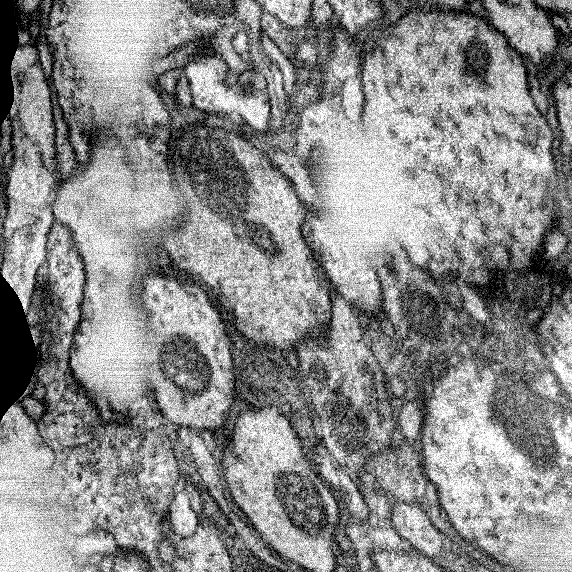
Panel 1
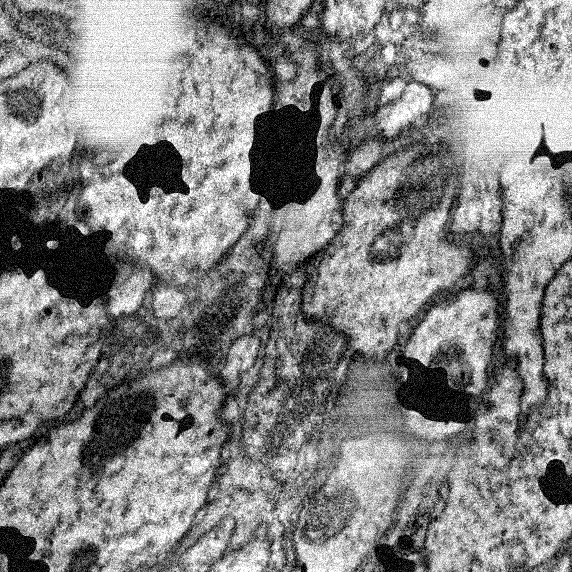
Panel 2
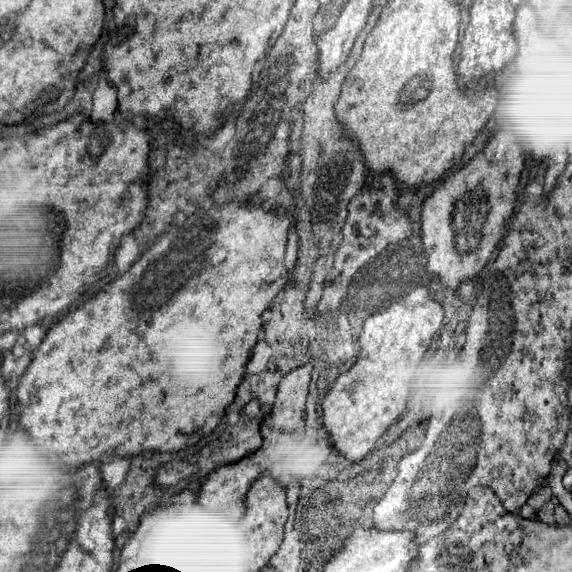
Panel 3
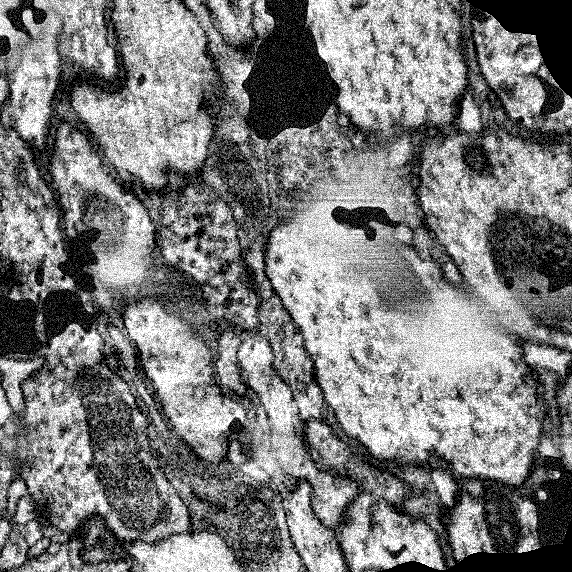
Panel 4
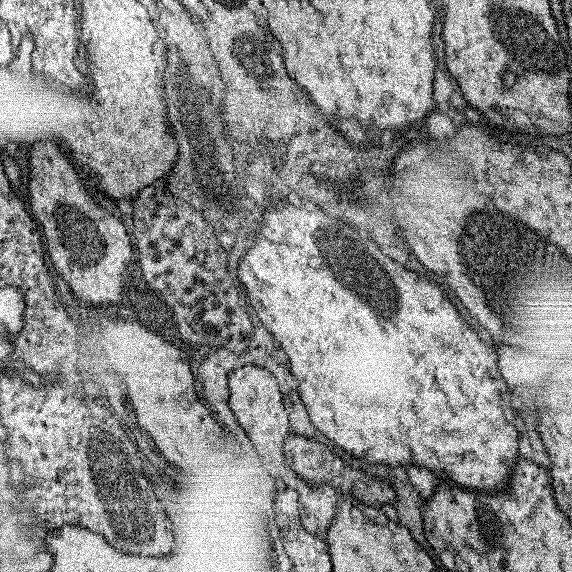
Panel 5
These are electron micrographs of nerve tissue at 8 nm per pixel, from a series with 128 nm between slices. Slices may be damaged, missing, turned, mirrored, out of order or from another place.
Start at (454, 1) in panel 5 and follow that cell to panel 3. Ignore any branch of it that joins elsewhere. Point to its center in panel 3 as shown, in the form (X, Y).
(26, 38)

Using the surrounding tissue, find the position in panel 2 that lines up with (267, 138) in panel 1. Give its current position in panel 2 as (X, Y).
(357, 170)

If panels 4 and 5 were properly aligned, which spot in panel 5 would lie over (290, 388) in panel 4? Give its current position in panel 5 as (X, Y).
(284, 416)

